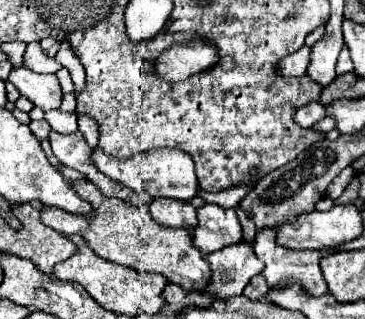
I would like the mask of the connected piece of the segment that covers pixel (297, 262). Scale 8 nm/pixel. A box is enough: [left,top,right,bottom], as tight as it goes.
[254,228,328,294]

